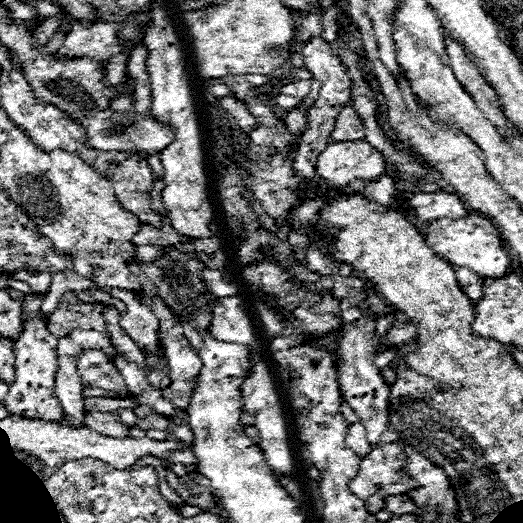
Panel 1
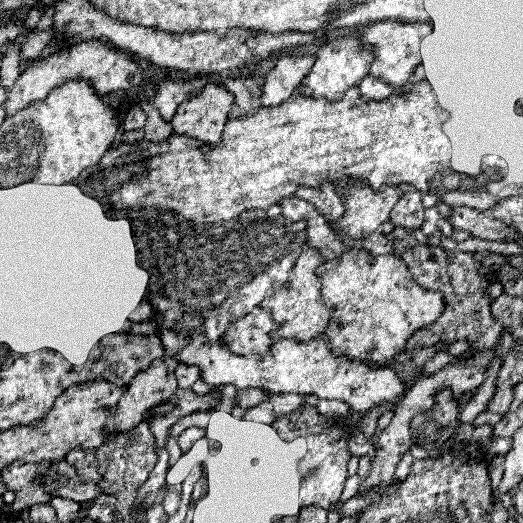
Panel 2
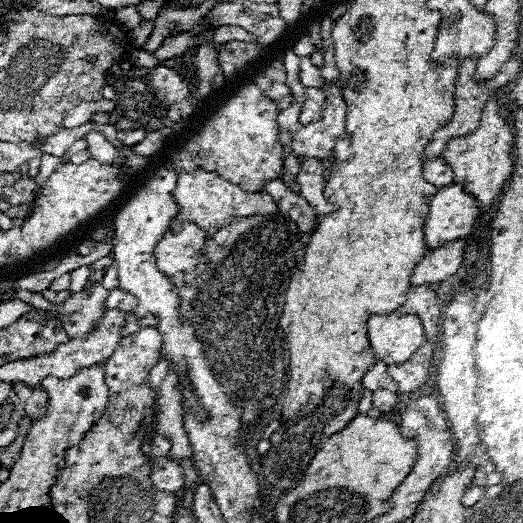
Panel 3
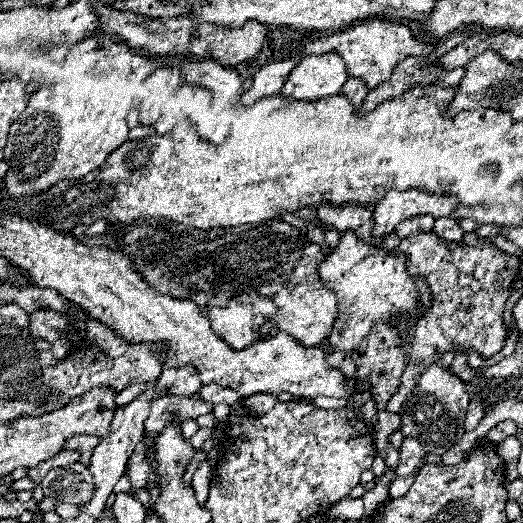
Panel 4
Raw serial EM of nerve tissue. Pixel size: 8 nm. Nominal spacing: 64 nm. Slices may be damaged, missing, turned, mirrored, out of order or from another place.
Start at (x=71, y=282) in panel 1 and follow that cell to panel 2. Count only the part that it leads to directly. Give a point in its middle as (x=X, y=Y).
(x=187, y=441)

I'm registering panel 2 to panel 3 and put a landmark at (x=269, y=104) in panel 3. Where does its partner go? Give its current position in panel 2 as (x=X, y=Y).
(x=400, y=258)

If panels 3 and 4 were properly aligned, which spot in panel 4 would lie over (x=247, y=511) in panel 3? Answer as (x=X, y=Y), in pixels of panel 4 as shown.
(x=16, y=236)

